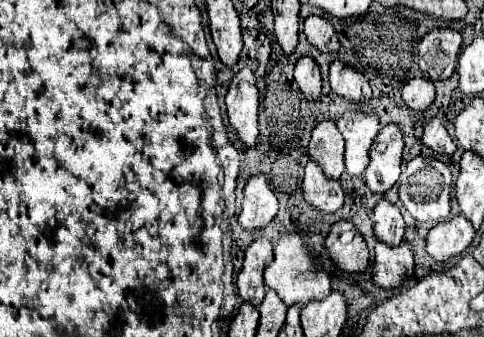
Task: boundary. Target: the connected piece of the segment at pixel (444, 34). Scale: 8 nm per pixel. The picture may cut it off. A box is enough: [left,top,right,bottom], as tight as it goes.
[419,28,461,80]

